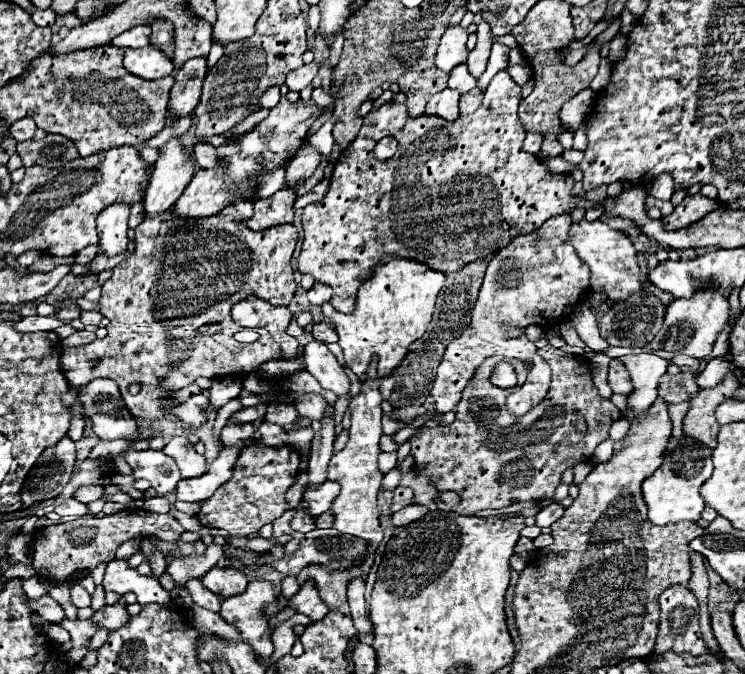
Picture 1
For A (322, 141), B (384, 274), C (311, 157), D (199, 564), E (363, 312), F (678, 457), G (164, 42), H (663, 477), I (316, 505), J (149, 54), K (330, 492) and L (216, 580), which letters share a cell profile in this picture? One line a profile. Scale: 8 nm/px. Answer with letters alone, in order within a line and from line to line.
A
B E
C
D
F H
G
I K
J
L

